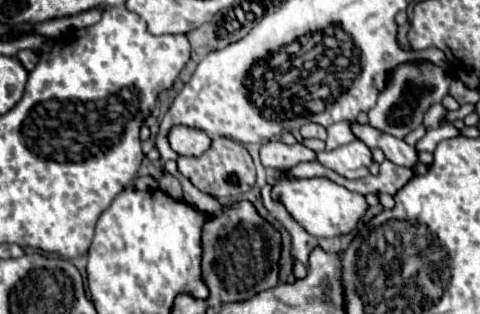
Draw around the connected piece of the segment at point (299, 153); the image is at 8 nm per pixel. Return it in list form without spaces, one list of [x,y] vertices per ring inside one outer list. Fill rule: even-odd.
[[[277,139],[263,145],[259,155],[261,155],[263,167],[271,167],[271,169],[289,169],[289,167],[295,167],[297,163],[315,159],[315,153],[311,149],[307,149],[305,145],[301,145],[301,143],[285,145]]]

